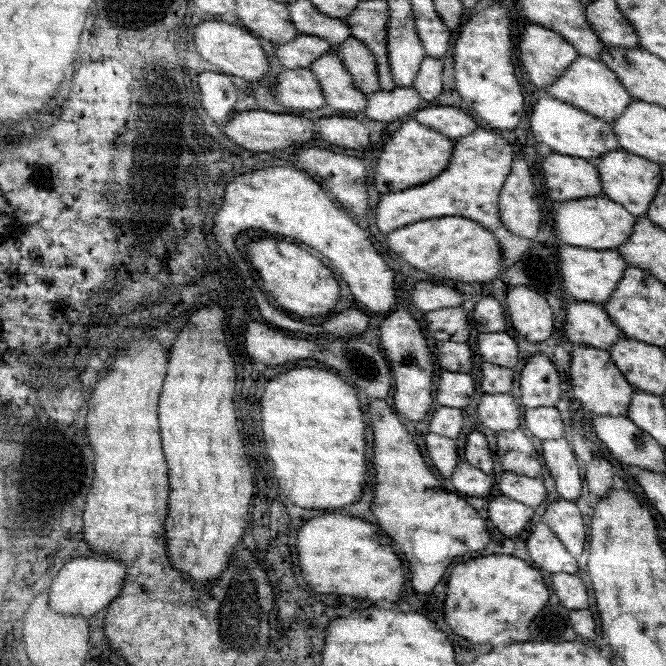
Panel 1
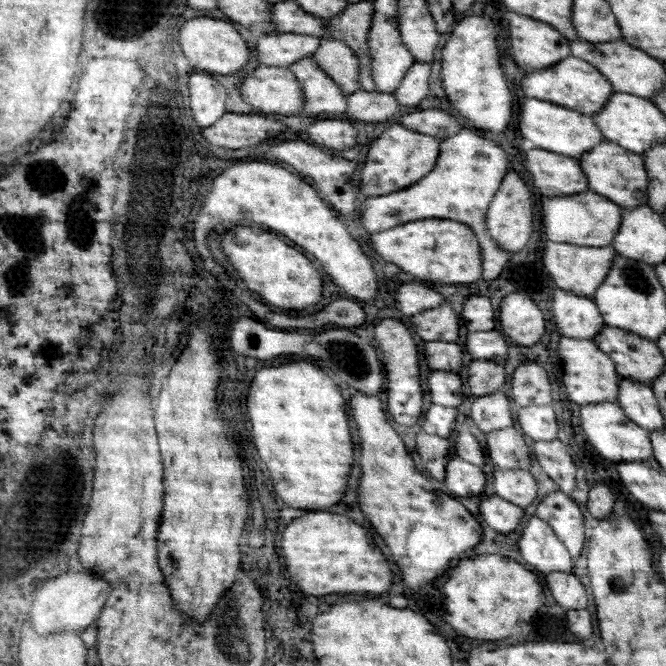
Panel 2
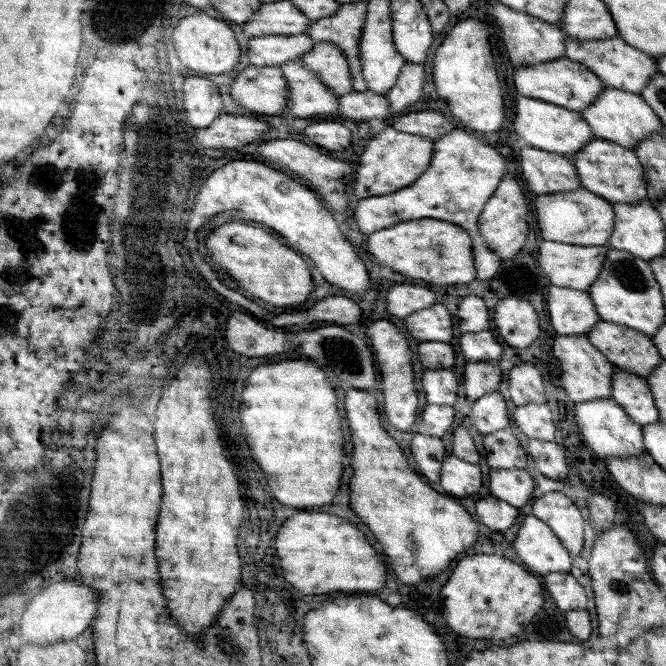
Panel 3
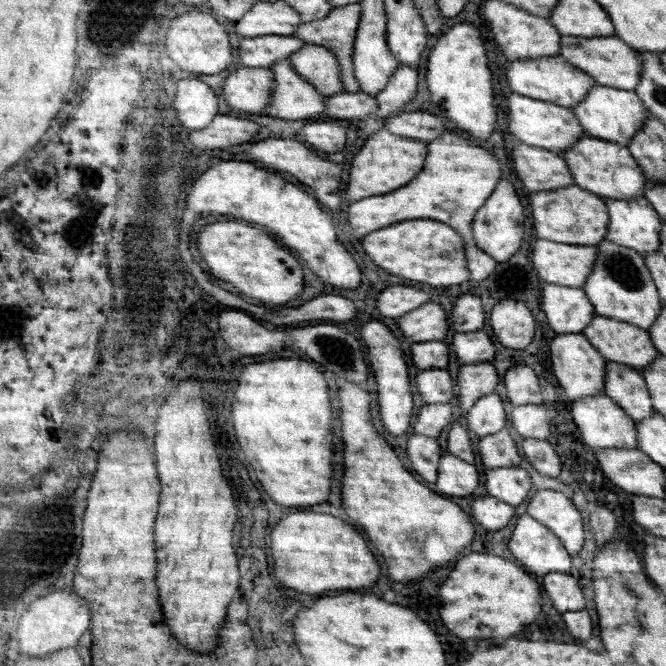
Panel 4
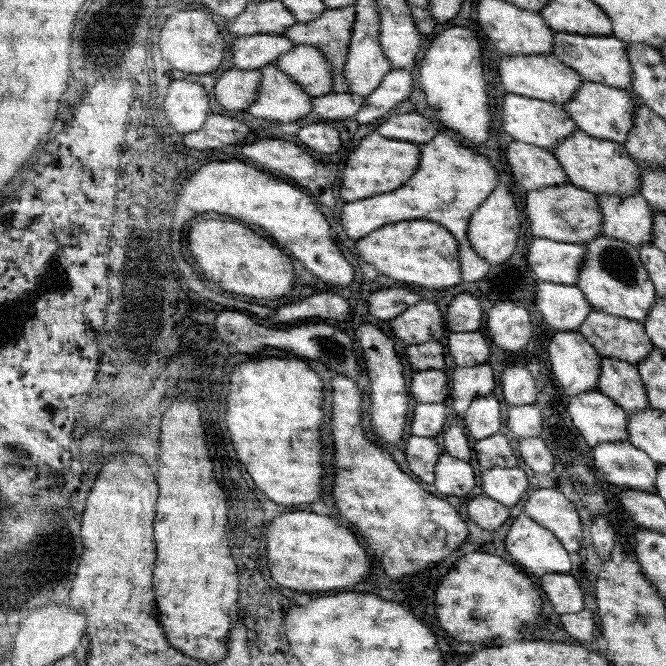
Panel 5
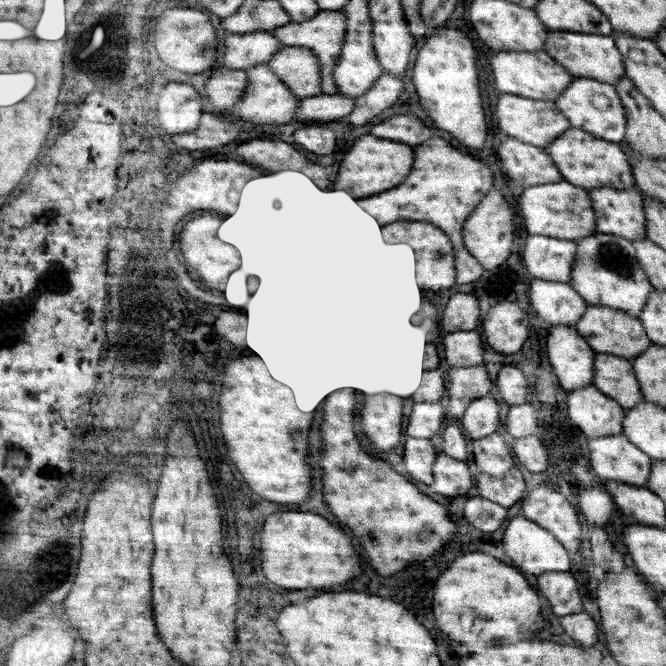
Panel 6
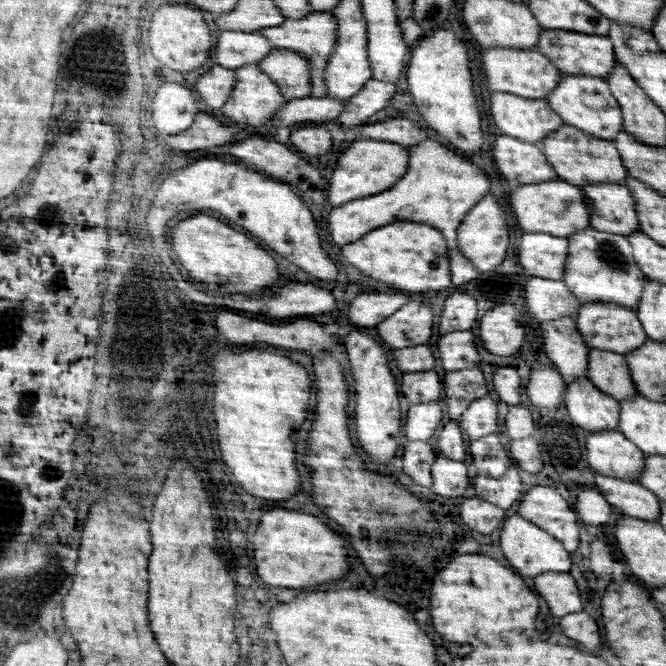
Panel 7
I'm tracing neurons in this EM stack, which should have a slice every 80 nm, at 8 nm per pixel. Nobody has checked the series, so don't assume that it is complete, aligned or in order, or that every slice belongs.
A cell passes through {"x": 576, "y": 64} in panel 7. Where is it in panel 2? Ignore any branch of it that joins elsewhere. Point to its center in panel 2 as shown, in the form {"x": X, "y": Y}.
{"x": 630, "y": 70}

